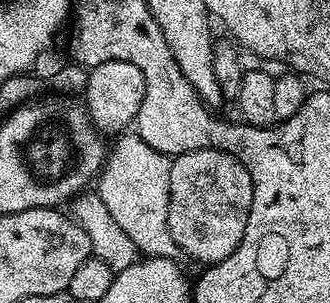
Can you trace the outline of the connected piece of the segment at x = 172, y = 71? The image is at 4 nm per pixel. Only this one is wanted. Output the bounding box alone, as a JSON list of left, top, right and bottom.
[67,45,258,159]

